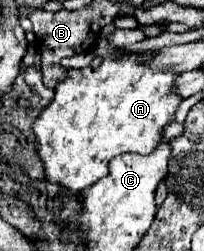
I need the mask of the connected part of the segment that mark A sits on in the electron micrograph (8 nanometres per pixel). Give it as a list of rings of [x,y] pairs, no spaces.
[[[108,48],[102,64],[98,68],[68,70],[66,80],[56,86],[52,102],[32,124],[36,134],[36,152],[44,164],[46,180],[58,184],[74,194],[90,188],[100,178],[108,176],[108,162],[124,152],[148,156],[160,142],[162,130],[174,120],[174,112],[180,106],[180,98],[174,94],[176,74],[154,72],[146,62],[152,54],[116,58],[114,48]]]

